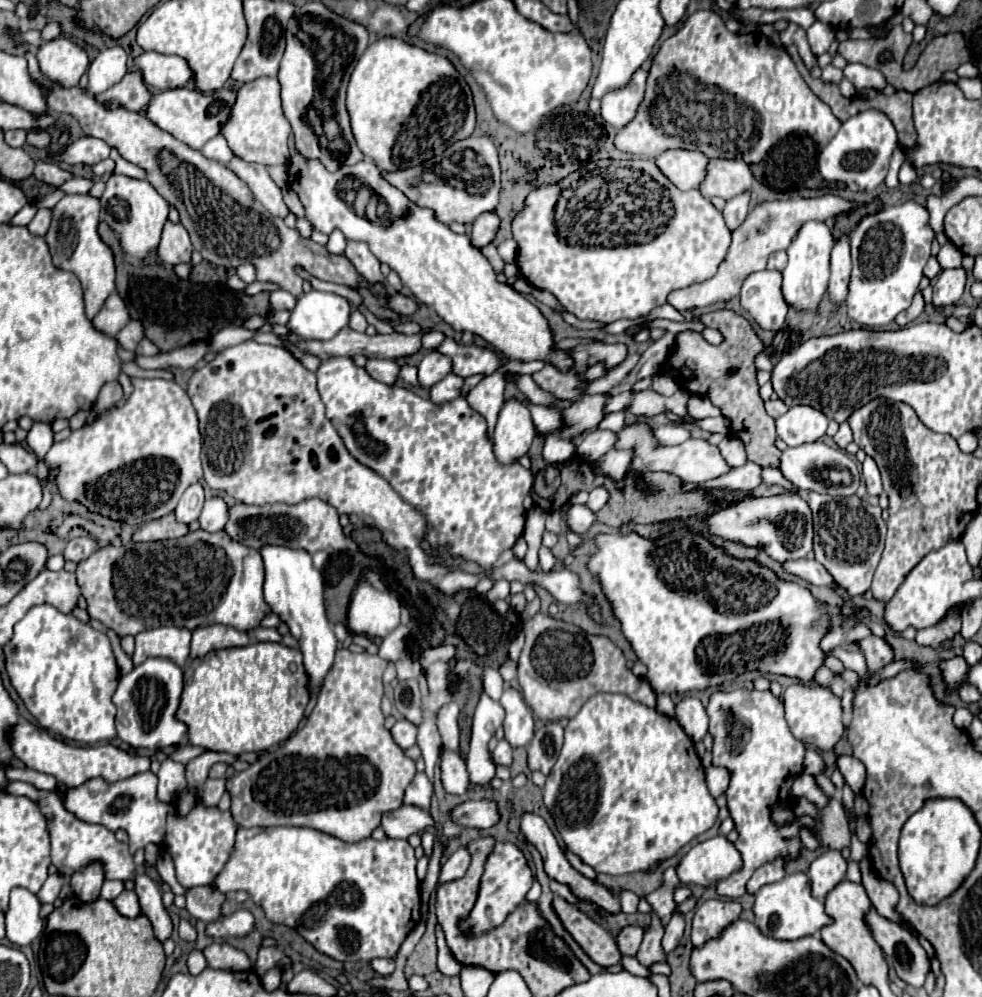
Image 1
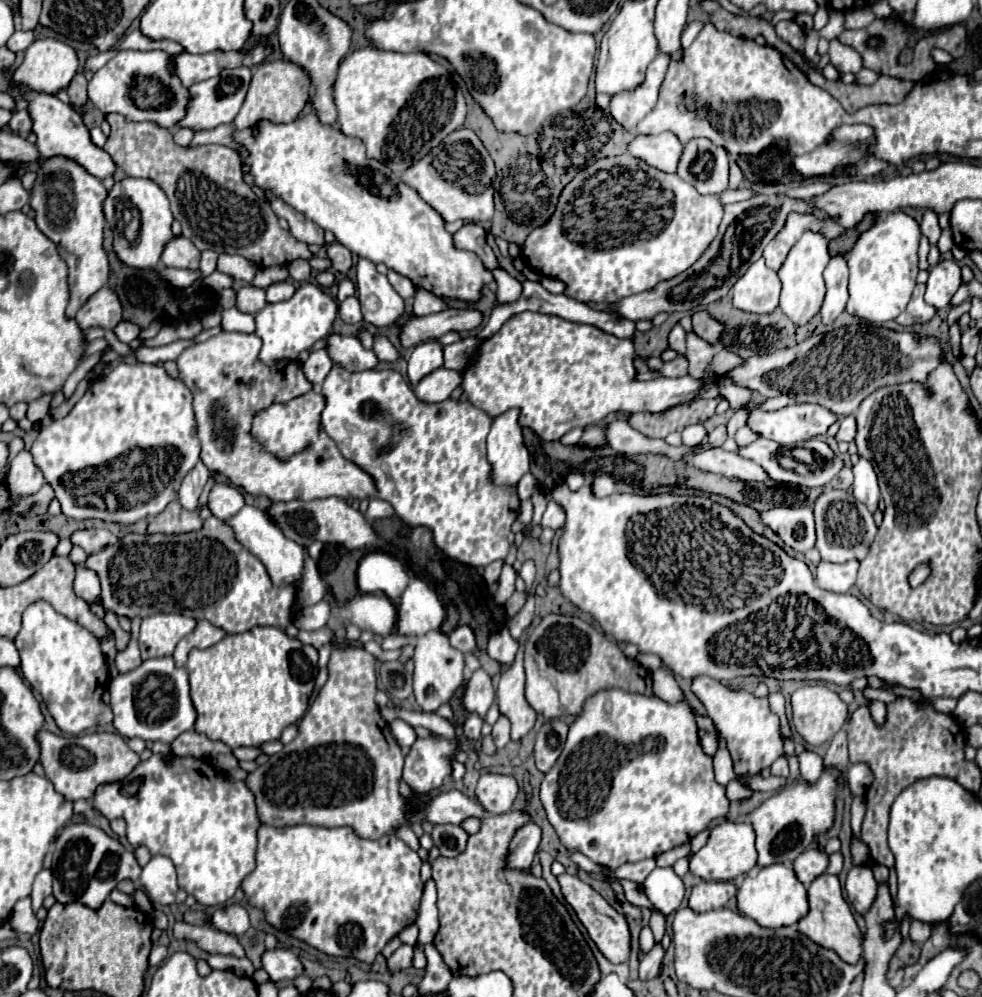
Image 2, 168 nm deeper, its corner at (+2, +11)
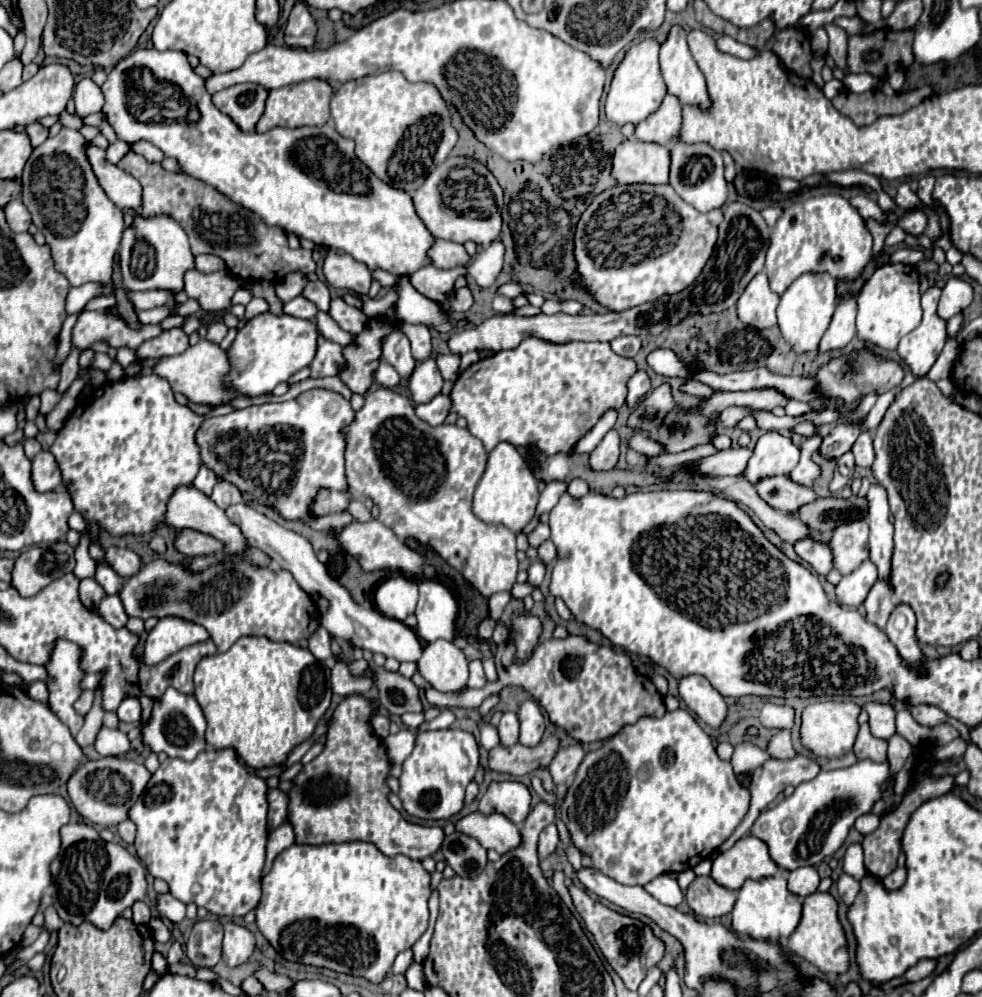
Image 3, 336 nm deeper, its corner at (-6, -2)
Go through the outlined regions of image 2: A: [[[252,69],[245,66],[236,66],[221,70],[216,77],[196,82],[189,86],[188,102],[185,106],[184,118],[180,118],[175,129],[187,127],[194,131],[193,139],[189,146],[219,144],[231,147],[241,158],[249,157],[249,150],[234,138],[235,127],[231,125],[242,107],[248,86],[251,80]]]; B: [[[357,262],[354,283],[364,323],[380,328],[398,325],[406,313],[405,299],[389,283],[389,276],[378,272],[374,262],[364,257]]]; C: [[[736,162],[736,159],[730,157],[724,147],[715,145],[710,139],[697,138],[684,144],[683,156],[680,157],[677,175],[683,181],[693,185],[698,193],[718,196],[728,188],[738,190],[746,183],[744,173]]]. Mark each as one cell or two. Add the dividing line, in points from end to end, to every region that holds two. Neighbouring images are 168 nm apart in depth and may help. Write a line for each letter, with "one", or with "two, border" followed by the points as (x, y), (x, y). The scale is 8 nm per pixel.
A: two, border (230, 124), (218, 124), (213, 128), (196, 130), (194, 132)
B: one
C: two, border (730, 157), (728, 159), (729, 187)

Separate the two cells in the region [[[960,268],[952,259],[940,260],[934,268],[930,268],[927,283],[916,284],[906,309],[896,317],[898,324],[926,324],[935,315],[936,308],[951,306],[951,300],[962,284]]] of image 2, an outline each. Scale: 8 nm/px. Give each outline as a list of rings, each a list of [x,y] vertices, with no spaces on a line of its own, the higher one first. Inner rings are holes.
[[[944,260],[930,268],[930,277],[925,283],[925,300],[933,308],[945,309],[962,284],[961,266],[956,260]]]
[[[916,284],[906,309],[896,317],[896,321],[902,326],[926,324],[934,315],[935,308],[928,305],[925,300],[925,284]]]

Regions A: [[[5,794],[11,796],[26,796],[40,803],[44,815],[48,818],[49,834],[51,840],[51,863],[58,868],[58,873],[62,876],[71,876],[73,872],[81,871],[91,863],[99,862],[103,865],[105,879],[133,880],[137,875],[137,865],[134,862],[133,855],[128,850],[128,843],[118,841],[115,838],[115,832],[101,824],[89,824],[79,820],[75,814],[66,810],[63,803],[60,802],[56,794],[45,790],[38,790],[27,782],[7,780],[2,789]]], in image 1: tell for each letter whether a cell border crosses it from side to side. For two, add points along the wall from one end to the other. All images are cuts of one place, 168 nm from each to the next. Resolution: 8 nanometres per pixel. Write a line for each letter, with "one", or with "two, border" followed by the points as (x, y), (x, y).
A: one

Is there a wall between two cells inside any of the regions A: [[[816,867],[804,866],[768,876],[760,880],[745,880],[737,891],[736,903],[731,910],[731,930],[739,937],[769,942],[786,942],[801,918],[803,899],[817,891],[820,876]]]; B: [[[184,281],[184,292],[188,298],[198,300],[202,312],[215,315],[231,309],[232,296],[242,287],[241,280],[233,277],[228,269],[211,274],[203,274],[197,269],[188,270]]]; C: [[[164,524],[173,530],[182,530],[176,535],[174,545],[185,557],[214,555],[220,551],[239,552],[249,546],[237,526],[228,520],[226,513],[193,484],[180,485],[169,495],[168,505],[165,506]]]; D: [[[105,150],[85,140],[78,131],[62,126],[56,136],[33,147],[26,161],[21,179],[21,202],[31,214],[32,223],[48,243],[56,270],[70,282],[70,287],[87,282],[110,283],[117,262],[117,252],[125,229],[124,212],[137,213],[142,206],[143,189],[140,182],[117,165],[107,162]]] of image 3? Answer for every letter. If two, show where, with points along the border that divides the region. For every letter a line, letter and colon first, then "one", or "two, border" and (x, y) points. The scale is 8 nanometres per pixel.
A: two, border (785, 873), (786, 886), (802, 899)
B: one
C: two, border (182, 531), (185, 528), (190, 528), (213, 535), (223, 543), (223, 550)
D: two, border (89, 142), (86, 154), (97, 182), (103, 191), (124, 211)

